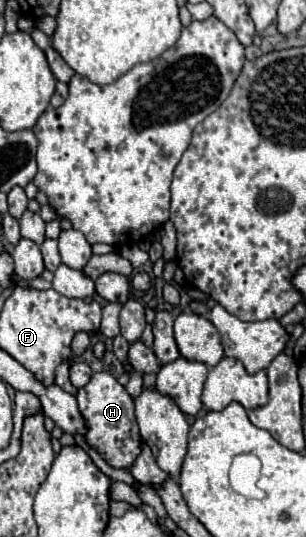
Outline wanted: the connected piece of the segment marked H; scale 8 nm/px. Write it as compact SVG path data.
M94 373L90 383L78 389L76 399L86 423L86 443L98 451L110 467L132 469L134 461L142 453L144 439L134 417L134 399L128 395L128 391L110 373Z

